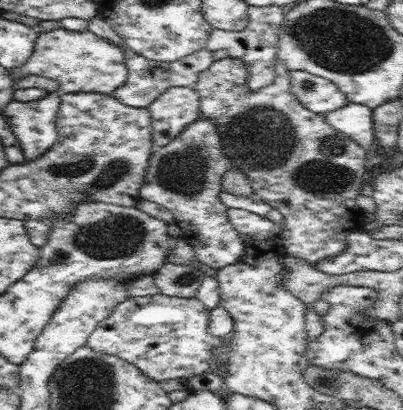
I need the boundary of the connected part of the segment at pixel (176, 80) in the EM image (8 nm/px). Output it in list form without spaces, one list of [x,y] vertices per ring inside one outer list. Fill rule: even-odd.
[[[127,46],[124,48],[124,51],[124,61],[126,61],[128,77],[111,95],[118,98],[118,101],[121,101],[124,105],[132,105],[141,108],[147,108],[168,88],[178,86],[194,88],[196,80],[199,78],[199,73],[206,71],[214,62],[212,51],[206,46],[190,55],[186,55],[186,57],[168,63],[160,63],[146,59],[146,57],[132,51],[132,49]]]

